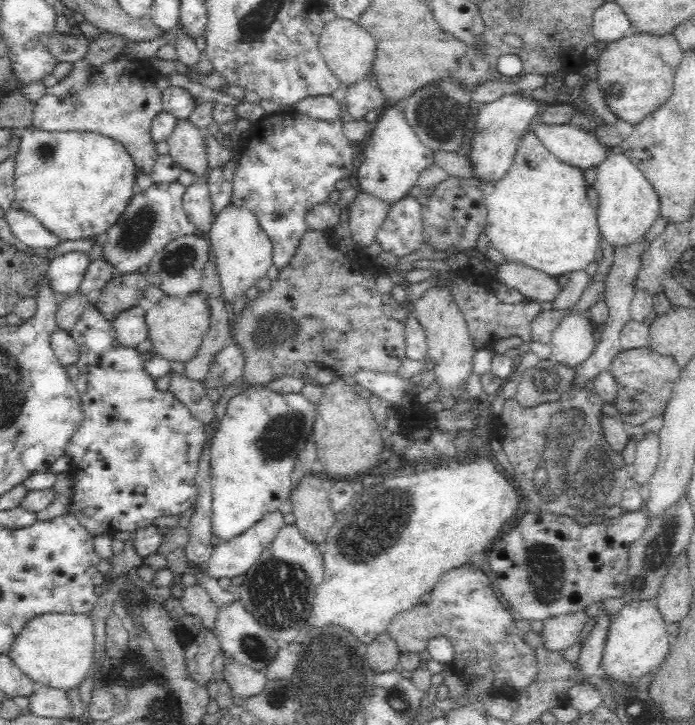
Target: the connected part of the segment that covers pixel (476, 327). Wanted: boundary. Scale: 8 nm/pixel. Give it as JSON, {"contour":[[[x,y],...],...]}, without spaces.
{"contour":[[[467,267],[452,272],[452,278],[444,280],[442,287],[446,287],[450,291],[456,307],[460,309],[460,313],[466,319],[469,335],[477,349],[488,348],[488,344],[492,344],[492,342],[496,344],[496,340],[499,341],[501,338],[508,338],[509,336],[518,336],[529,343],[532,341],[530,324],[540,314],[543,304],[536,301],[529,301],[525,304],[500,302],[495,295],[495,291],[484,286],[484,284],[470,282],[469,268]]]}

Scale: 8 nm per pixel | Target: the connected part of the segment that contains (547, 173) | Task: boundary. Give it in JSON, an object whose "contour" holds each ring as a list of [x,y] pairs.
{"contour":[[[534,132],[522,136],[508,172],[494,186],[493,192],[485,197],[487,223],[485,234],[491,245],[505,259],[545,272],[551,277],[582,270],[593,262],[600,248],[601,232],[597,223],[597,210],[588,202],[588,184],[582,169],[558,160]]]}

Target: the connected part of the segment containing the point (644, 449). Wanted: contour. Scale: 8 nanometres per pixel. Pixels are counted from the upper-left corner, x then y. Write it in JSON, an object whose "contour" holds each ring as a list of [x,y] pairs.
{"contour":[[[646,432],[636,446],[636,460],[629,466],[633,484],[638,487],[647,484],[658,466],[660,438],[657,432]]]}

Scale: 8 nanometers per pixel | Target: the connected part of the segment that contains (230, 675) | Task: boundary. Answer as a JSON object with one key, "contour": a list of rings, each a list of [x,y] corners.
{"contour":[[[226,663],[222,680],[229,684],[233,694],[247,699],[256,696],[264,688],[267,678],[264,672],[254,671],[240,664]]]}

